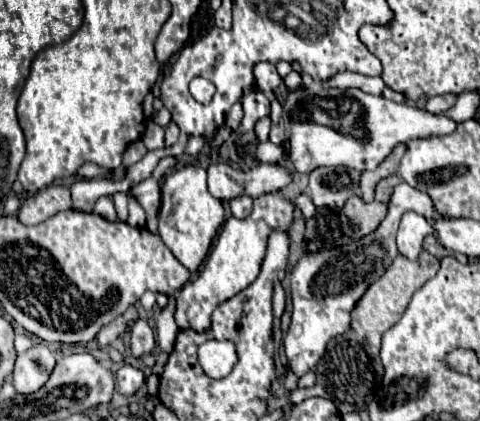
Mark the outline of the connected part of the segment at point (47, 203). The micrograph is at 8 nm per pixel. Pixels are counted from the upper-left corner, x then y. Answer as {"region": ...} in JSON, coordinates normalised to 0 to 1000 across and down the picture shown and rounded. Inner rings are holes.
{"region":[[[104,439],[96,449],[79,454],[75,463],[58,468],[42,487],[38,520],[50,534],[75,534],[75,530],[88,530],[92,520],[104,520],[108,511],[117,511],[125,501],[142,501],[142,496],[150,496],[142,449],[129,439]]]}

